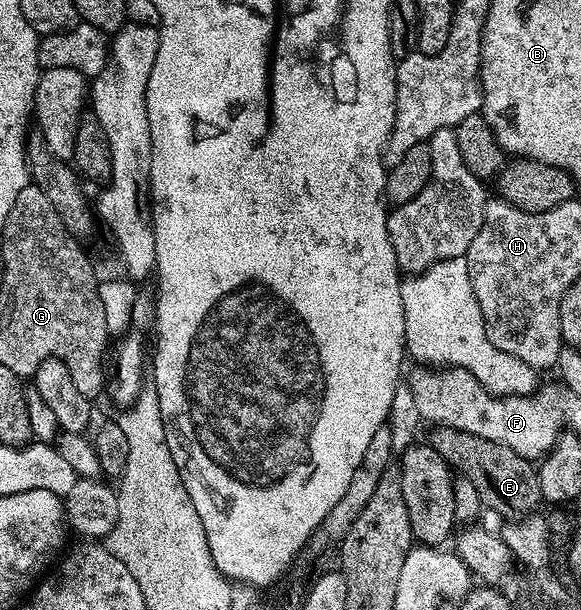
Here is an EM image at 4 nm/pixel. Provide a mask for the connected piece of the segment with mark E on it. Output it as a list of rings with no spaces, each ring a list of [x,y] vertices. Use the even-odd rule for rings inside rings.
[[[448,425],[433,428],[431,432],[432,449],[442,455],[449,469],[474,483],[485,510],[493,509],[498,516],[508,517],[504,519],[524,519],[539,510],[536,509],[542,505],[539,475],[537,466],[529,458],[518,456],[510,451],[510,447],[502,447],[502,443],[470,435]]]

